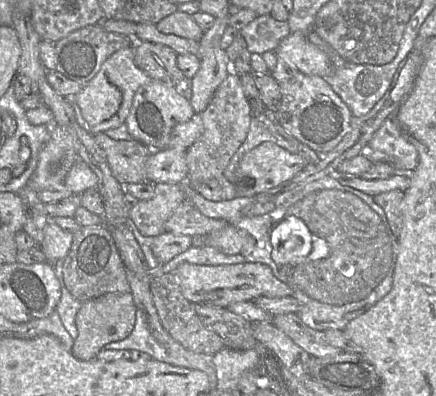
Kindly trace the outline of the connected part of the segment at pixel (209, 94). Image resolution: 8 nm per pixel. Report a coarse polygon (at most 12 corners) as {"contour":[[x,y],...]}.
{"contour":[[228,16],[216,18],[199,41],[200,68],[190,79],[190,103],[207,108],[232,72],[220,47]]}

